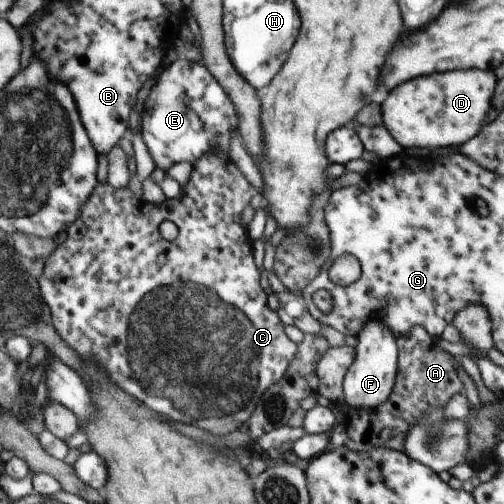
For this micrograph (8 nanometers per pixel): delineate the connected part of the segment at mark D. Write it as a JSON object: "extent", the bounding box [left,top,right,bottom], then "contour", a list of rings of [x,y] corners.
{"extent":[382,70,498,152],"contour":[[[454,70],[454,72],[440,72],[440,74],[432,74],[432,76],[420,76],[420,78],[414,78],[414,80],[410,80],[410,82],[402,84],[400,88],[394,88],[394,90],[388,94],[388,98],[382,102],[383,126],[386,127],[386,130],[388,130],[388,132],[392,135],[392,138],[394,138],[394,140],[400,144],[400,146],[403,147],[406,152],[410,152],[410,150],[406,150],[406,148],[416,148],[416,146],[418,146],[418,148],[436,148],[436,146],[438,146],[438,148],[448,148],[448,146],[456,147],[456,144],[464,144],[464,142],[468,142],[468,140],[472,139],[473,136],[476,136],[476,134],[480,132],[480,129],[482,129],[486,124],[485,120],[491,107],[491,100],[495,91],[495,86],[497,85],[497,81],[498,78],[495,75],[495,71],[488,70],[486,70],[486,72],[480,72],[480,70]]]}

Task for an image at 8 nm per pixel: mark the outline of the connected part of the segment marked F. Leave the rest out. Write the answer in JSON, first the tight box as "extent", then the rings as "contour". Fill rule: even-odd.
{"extent":[342,319,398,411],"contour":[[[371,319],[359,334],[350,339],[356,351],[354,362],[343,380],[342,403],[354,411],[374,411],[388,400],[395,387],[398,370],[398,347],[392,329],[379,319]]]}

